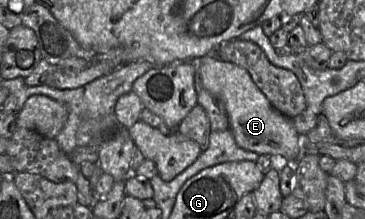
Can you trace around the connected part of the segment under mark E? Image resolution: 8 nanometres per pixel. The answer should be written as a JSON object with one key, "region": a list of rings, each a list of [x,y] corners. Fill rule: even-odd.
{"region":[[[211,53],[190,61],[194,63],[203,88],[223,103],[229,117],[230,129],[239,147],[259,155],[282,156],[290,164],[301,160],[299,134],[293,120],[272,107],[246,69],[222,61]]]}

